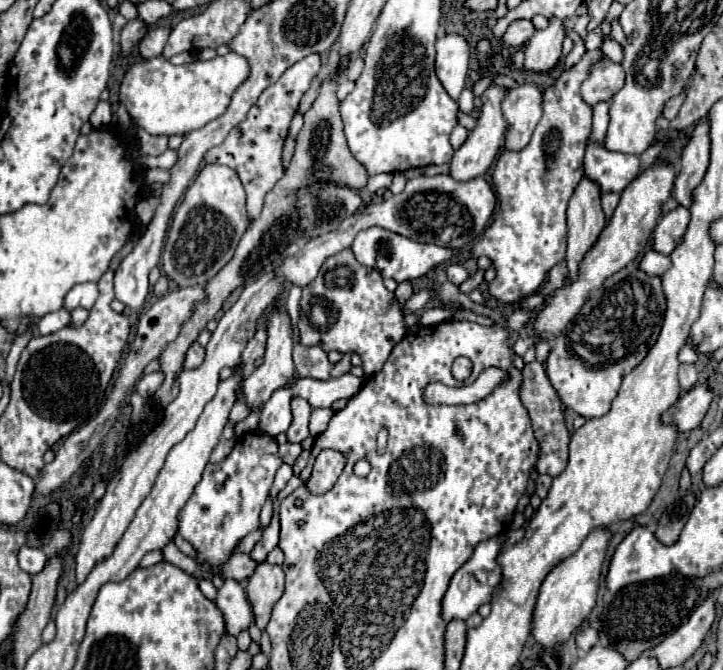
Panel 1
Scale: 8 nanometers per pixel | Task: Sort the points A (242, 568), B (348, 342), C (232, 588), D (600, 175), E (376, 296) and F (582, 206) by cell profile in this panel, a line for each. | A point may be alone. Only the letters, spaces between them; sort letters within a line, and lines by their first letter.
A
B E
C
D
F

